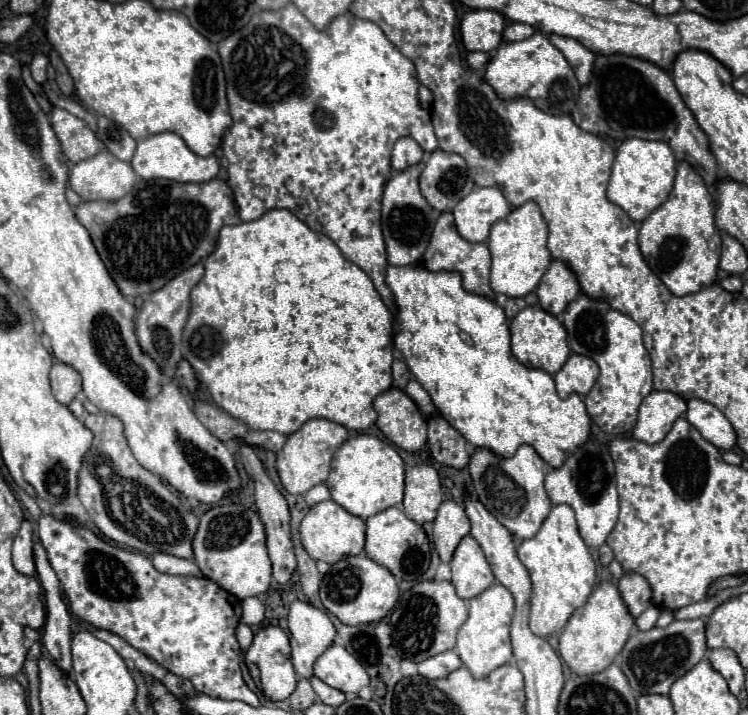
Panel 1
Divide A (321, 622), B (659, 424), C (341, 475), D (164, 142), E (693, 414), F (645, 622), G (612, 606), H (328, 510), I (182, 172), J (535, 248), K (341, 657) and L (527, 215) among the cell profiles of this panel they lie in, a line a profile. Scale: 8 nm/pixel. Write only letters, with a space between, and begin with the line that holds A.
A
B
C
D I
E
F
G
H
J L
K

